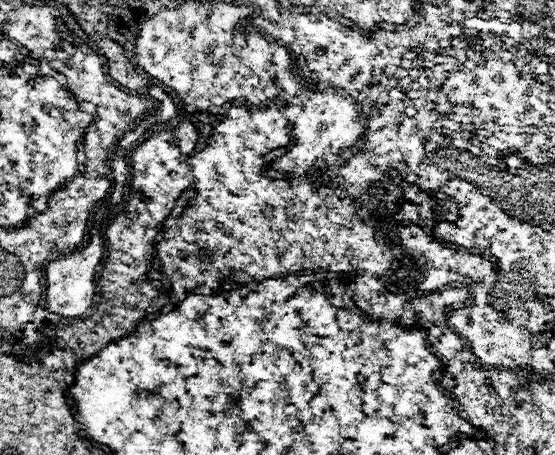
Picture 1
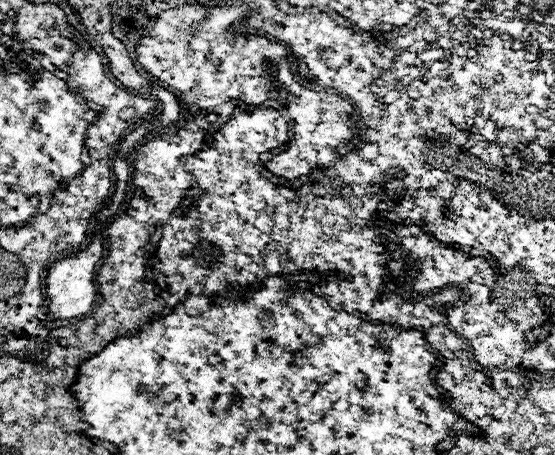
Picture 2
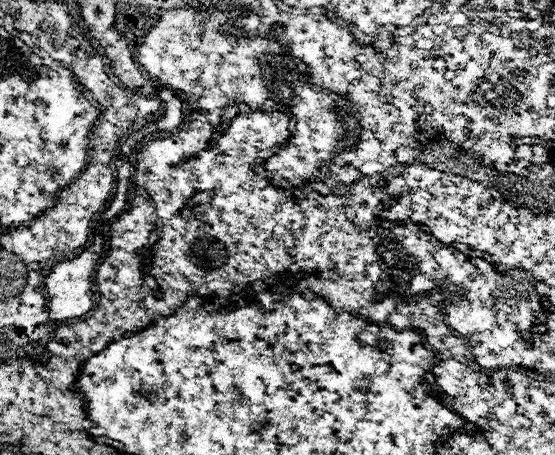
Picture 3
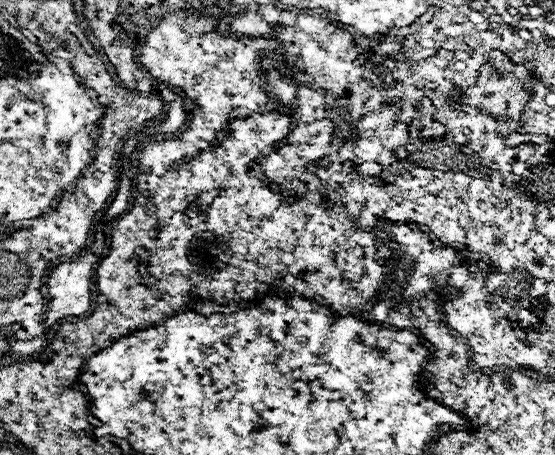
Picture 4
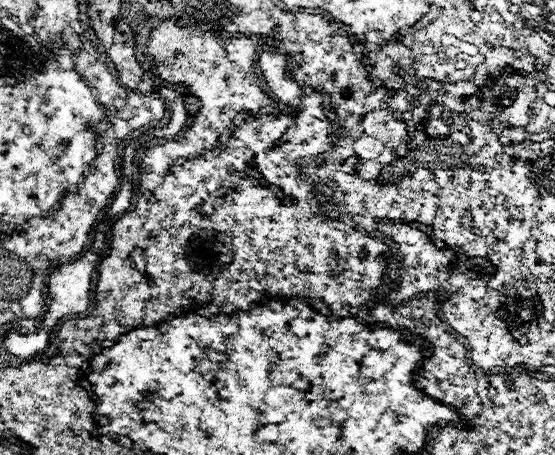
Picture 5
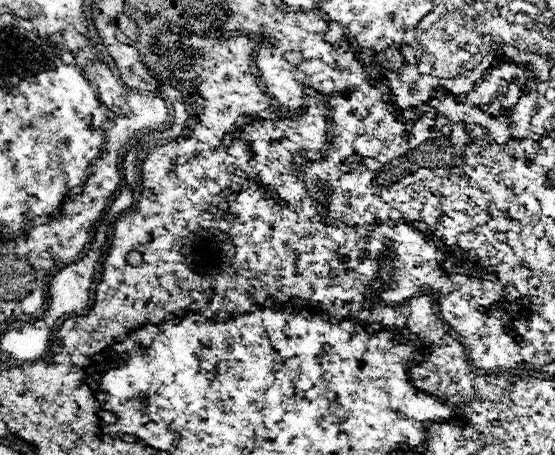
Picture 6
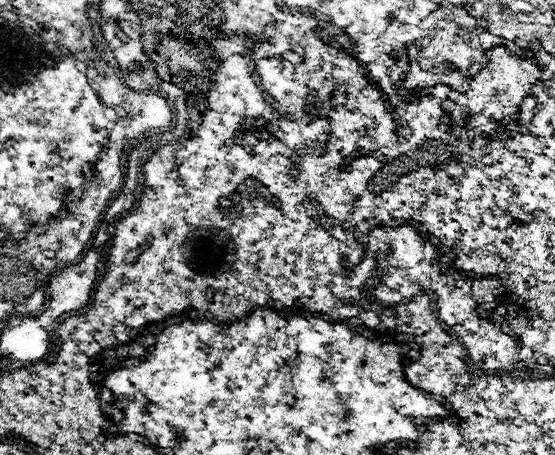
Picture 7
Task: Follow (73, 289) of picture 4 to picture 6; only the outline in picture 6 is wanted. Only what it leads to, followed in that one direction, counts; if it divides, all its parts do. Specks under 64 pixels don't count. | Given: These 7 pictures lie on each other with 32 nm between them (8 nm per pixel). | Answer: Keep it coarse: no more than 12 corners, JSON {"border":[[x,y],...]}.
{"border":[[98,254],[64,266],[48,281],[46,322],[88,306]]}

